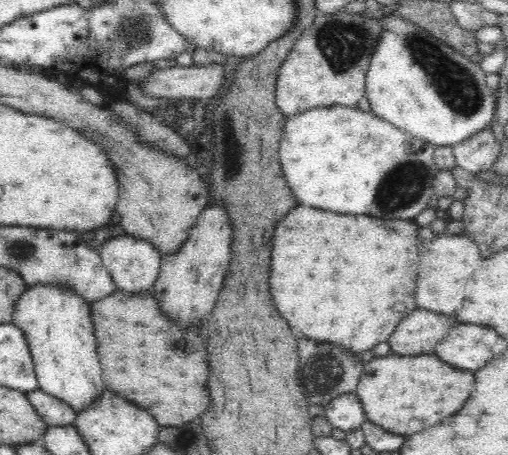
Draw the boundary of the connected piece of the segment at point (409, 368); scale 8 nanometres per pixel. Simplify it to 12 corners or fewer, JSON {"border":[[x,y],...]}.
{"border":[[434,355],[373,357],[364,417],[414,435],[456,413],[474,373]]}

